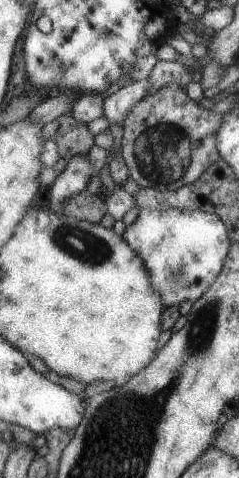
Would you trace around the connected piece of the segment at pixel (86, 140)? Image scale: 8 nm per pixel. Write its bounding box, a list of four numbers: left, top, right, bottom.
[53,111,94,161]

